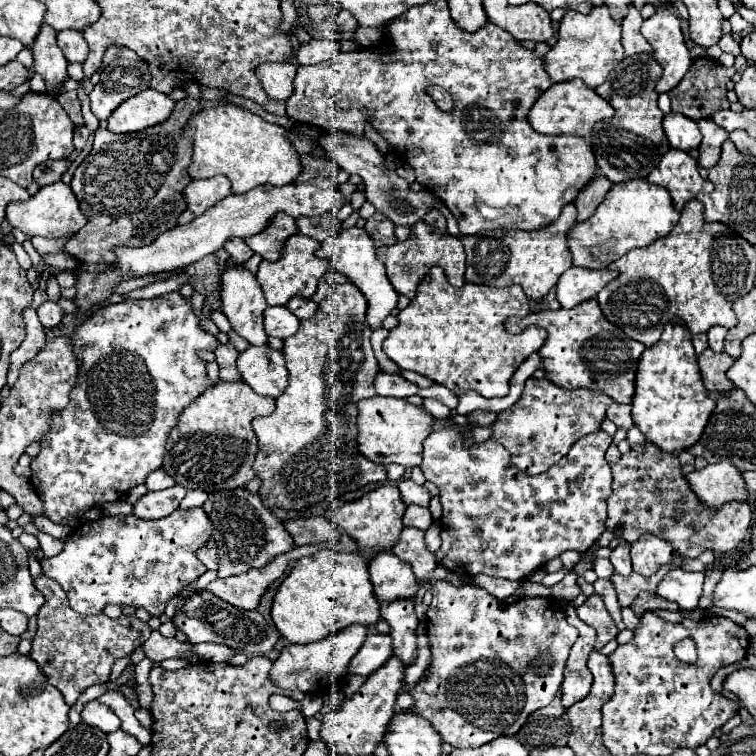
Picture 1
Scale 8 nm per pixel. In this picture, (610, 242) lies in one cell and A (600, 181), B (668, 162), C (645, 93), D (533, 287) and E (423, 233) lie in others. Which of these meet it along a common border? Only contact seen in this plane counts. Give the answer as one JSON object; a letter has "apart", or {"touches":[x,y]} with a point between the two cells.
{"A":{"touches":[597,206]},"B":{"touches":[667,191]},"C":{"touches":[629,180]},"D":{"touches":[567,244]},"E":"apart"}

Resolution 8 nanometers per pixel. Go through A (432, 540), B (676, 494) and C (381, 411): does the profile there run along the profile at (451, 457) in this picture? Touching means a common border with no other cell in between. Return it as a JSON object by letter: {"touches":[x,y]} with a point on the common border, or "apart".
{"A":{"touches":[440,536]},"B":{"touches":[609,496]},"C":{"touches":[422,448]}}

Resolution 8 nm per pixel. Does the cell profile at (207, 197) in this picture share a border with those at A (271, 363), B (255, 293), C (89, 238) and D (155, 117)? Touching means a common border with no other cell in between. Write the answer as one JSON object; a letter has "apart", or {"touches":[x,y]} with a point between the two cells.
{"A":"apart","B":"apart","C":{"touches":[182,195]},"D":"apart"}

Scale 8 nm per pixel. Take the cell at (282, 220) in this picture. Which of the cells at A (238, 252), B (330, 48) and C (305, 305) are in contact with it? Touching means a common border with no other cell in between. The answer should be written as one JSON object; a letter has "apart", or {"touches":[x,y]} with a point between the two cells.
{"A":{"touches":[248,246]},"B":"apart","C":"apart"}

